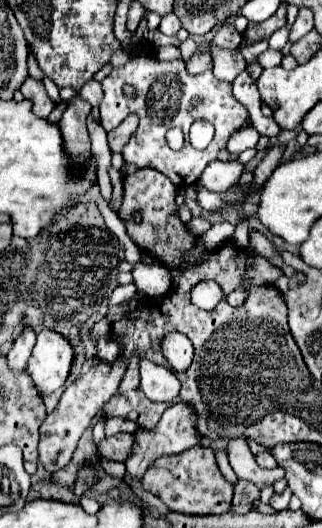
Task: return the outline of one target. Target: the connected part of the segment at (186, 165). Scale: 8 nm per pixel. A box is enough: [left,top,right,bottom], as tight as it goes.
[101,50,249,186]

